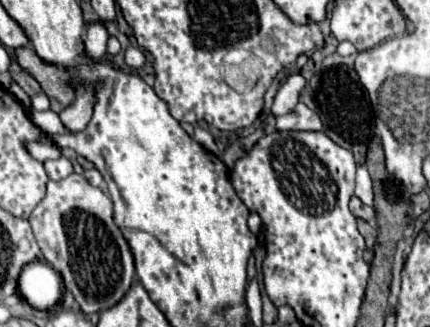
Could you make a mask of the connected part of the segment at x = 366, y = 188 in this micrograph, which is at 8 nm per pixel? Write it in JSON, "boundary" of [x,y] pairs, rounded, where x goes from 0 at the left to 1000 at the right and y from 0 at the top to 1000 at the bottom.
{"boundary":[[[833,511],[833,529],[828,529],[828,596],[837,602],[837,615],[847,627],[865,627],[865,554],[860,554],[860,532],[851,511]]]}

